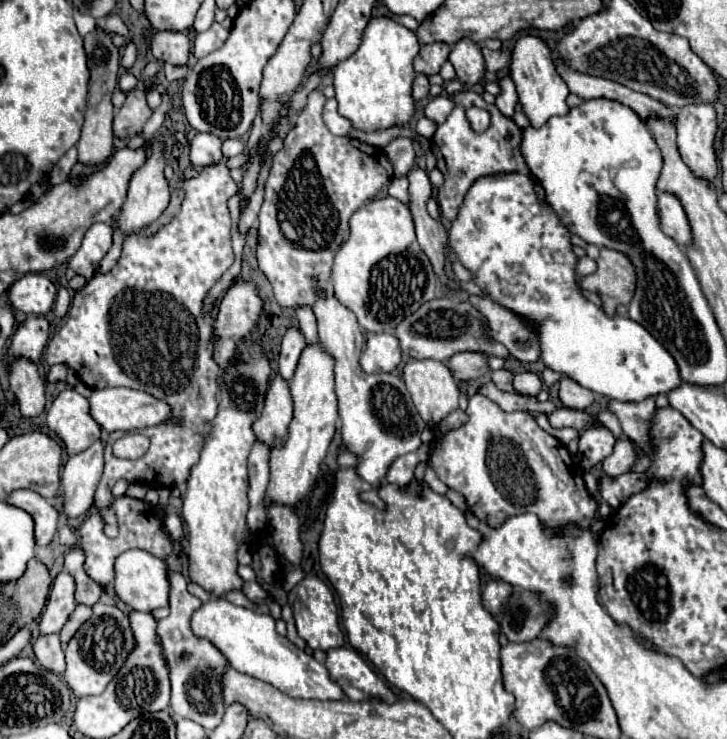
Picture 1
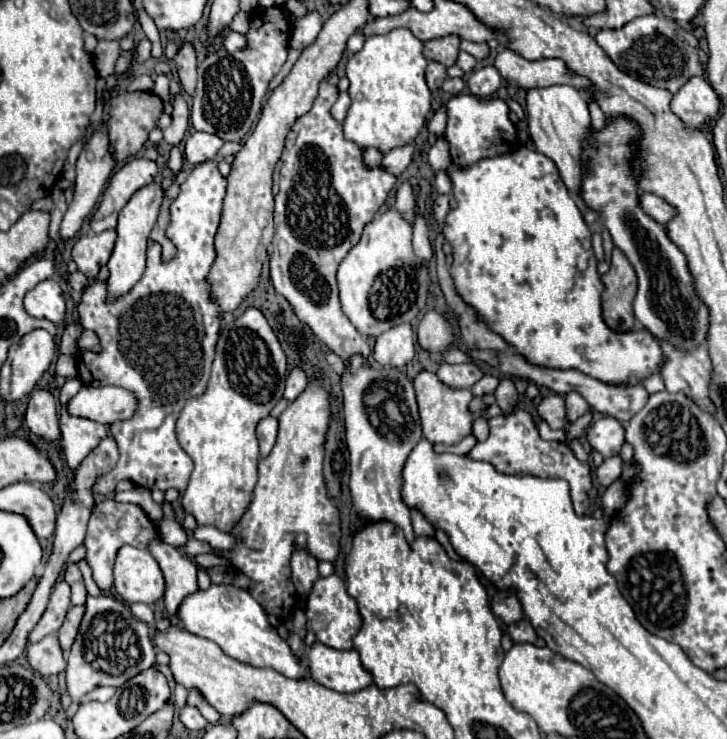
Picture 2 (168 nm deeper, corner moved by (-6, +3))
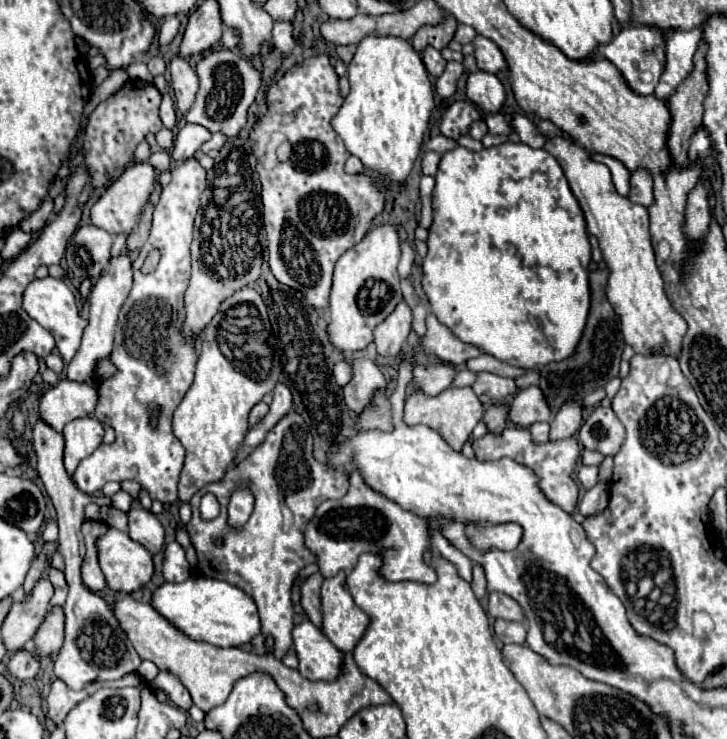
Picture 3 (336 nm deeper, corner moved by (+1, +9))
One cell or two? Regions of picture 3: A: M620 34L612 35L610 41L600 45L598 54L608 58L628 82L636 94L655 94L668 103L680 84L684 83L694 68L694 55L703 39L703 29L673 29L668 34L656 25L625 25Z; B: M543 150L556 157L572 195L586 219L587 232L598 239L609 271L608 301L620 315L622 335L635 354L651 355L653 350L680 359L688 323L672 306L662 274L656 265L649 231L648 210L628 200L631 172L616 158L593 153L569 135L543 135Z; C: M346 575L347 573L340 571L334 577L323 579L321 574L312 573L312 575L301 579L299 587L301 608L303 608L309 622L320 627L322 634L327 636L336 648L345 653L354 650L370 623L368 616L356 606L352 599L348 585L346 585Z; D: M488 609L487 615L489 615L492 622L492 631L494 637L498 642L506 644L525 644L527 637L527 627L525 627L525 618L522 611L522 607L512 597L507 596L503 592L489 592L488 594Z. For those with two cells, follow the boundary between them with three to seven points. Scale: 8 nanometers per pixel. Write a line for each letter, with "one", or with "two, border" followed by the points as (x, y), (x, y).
A: two, border (666, 34), (664, 37), (665, 67), (659, 76), (653, 93)
B: two, border (593, 153), (591, 156), (603, 163), (609, 170), (613, 187), (626, 197)
C: two, border (323, 579), (319, 587), (320, 627)
D: two, border (493, 620), (501, 618), (524, 623)

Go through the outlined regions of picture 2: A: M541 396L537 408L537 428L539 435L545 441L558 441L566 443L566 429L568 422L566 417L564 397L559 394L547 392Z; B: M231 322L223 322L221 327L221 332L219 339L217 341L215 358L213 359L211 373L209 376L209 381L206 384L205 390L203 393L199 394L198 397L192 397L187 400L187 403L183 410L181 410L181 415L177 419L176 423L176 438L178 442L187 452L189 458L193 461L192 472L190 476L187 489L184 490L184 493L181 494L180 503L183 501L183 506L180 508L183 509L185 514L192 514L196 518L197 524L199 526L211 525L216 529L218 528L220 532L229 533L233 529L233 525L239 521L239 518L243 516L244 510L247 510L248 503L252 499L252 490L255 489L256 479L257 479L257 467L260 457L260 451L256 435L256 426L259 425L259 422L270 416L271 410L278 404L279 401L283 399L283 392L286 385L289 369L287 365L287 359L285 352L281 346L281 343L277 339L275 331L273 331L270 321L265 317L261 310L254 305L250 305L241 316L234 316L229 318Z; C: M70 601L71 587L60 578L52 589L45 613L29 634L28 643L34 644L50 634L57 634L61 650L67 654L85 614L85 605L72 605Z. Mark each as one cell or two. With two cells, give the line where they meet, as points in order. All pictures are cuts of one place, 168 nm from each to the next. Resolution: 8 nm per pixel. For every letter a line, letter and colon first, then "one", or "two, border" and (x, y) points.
A: two, border (537, 420), (544, 421), (552, 429), (565, 429)
B: one
C: two, border (71, 604), (66, 610), (64, 620), (57, 633)

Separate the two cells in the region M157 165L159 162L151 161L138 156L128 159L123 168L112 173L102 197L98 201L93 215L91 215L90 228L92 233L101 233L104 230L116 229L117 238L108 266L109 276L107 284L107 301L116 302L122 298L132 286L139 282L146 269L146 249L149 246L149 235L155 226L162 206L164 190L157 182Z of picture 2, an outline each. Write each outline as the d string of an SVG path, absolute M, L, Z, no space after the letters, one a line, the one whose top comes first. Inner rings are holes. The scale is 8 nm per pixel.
M138 156L128 159L123 168L112 173L112 177L91 215L92 233L116 229L119 213L133 194L158 180L159 176L155 177L157 176L157 165L160 165L159 162Z
M153 181L149 186L137 190L119 213L116 226L117 238L113 253L106 265L109 270L109 276L105 282L108 290L107 301L116 302L116 299L122 298L143 276L146 269L146 249L150 242L149 235L159 216L163 198L164 190L159 182Z

